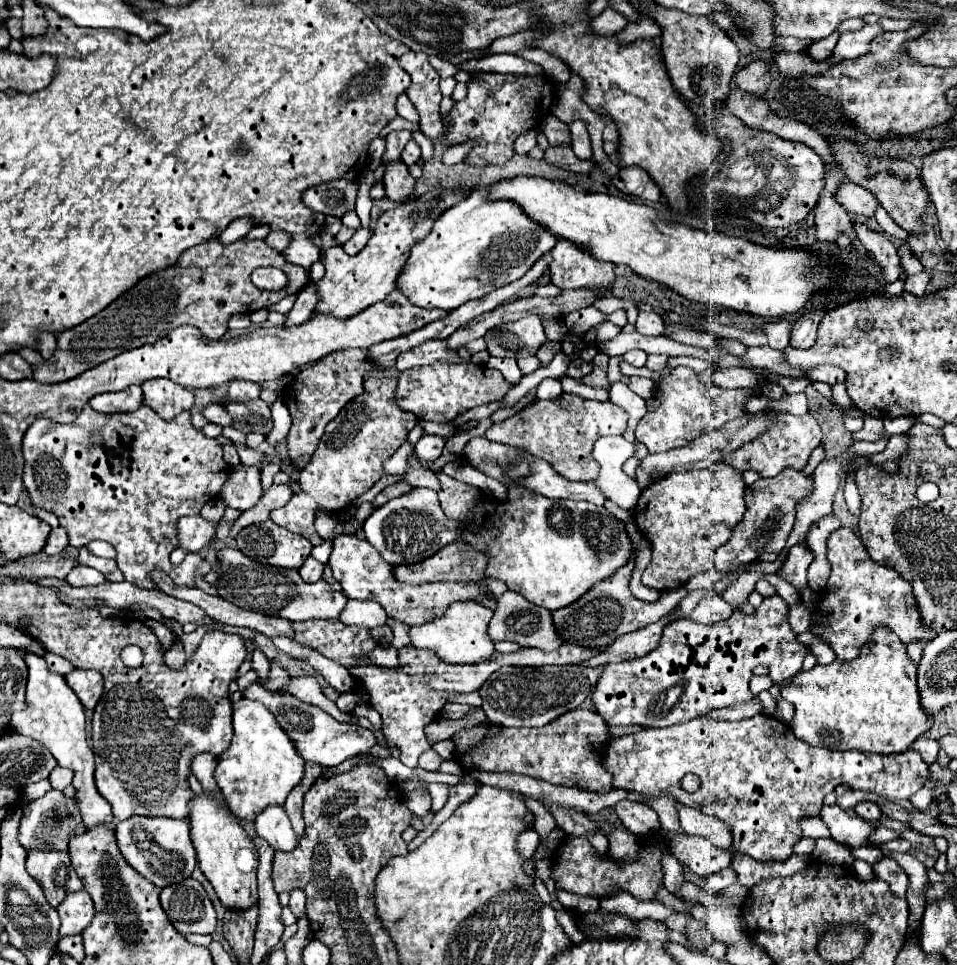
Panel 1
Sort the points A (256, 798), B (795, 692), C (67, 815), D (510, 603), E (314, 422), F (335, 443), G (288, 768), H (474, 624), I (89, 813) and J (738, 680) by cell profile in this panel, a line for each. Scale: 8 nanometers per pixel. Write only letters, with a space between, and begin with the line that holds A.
A G
B
C
D
E
F
H
I
J

